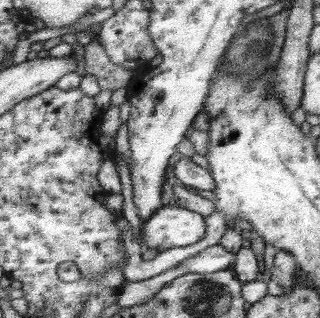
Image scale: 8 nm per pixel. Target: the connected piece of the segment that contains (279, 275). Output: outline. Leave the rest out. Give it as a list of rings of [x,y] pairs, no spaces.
[[[279,250],[275,259],[275,266],[268,281],[269,294],[285,296],[294,291],[296,285],[295,271],[300,264],[296,256],[288,250]]]

